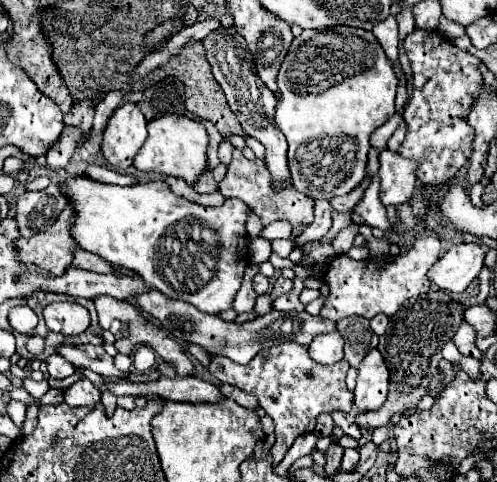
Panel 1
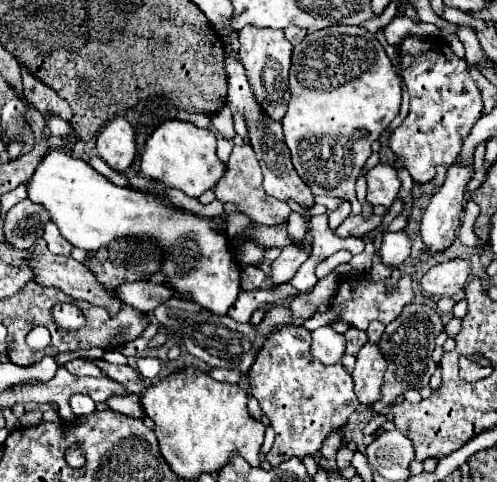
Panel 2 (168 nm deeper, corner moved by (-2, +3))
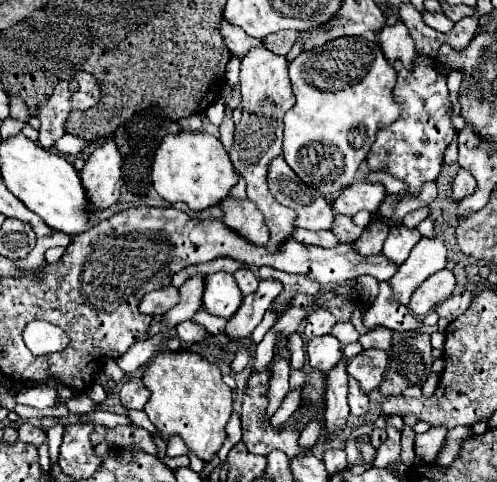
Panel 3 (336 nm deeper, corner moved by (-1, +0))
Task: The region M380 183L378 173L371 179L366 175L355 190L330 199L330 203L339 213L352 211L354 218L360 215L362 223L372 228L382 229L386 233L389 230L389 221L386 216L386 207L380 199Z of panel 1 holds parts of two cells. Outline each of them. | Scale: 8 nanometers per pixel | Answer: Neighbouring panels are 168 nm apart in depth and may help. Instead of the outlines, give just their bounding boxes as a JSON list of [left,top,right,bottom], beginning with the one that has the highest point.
[[352,173,389,233],[330,176,370,213]]

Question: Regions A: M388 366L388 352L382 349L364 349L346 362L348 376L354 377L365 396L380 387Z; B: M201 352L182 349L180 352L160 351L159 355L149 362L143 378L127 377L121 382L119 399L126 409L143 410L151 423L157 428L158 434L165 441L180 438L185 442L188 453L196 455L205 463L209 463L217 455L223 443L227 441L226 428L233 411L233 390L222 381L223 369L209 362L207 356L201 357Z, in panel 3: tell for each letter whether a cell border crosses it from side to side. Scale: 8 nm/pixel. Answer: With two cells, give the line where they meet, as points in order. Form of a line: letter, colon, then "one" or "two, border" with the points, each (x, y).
A: one
B: two, border (143, 378), (142, 383), (149, 392), (148, 399), (142, 406), (143, 409)

